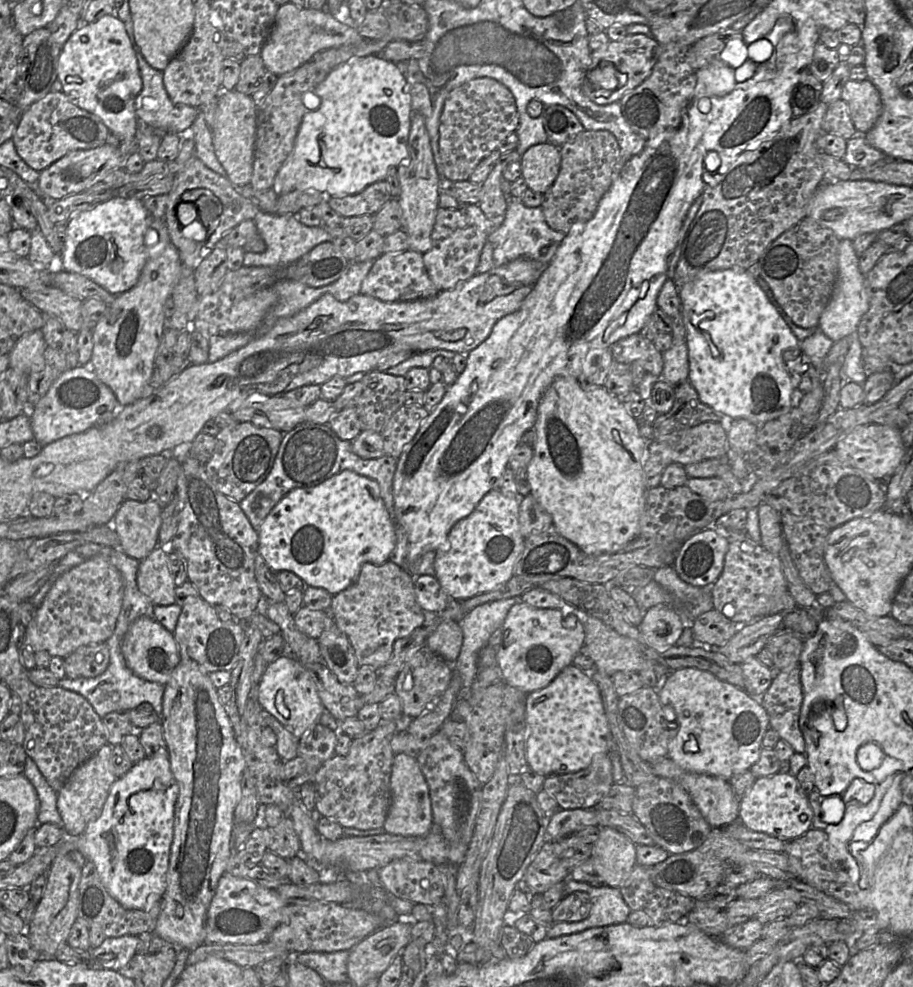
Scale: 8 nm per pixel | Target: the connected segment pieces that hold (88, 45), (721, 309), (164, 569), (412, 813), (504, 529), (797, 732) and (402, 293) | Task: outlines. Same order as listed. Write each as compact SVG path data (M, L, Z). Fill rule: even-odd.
M110 14L96 22L80 21L80 26L71 34L61 47L57 63L57 79L62 92L79 108L98 116L110 131L120 139L133 140L140 125L135 112L136 97L142 89L136 54L131 45L124 23Z
M729 268L724 270L708 271L698 275L695 279L685 283L678 288L681 303L681 313L686 329L685 342L688 348L689 375L688 382L695 388L700 401L720 413L726 423L729 420L745 419L757 426L761 426L770 420L776 419L787 413L793 407L794 387L791 382L791 376L783 360L783 353L786 350L795 350L800 348L800 343L789 326L780 316L774 305L768 299L765 292L757 283L756 279L749 275L746 269Z
M157 546L139 562L137 586L154 605L175 603L176 585L169 569L169 552L172 551L167 547Z
M406 753L394 756L390 787L391 806L384 822L385 831L402 836L426 835L433 825L433 816L428 784L416 758Z
M499 489L489 491L475 509L459 520L450 530L444 547L436 550L435 577L451 600L466 600L489 592L508 581L514 574L515 565L523 551L524 537L519 523L519 497L507 497Z
M799 665L789 671L779 671L759 700L768 714L770 728L795 752L805 754L805 740L799 727L803 702Z
M414 250L386 253L374 260L373 266L361 284L360 293L383 302L405 302L428 299L439 291L424 266L423 254Z

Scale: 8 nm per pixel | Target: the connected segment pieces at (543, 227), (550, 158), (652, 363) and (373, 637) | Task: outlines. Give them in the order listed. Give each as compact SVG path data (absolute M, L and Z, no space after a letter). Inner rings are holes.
M508 198L505 219L501 226L493 229L488 241L493 246L493 265L502 266L520 257L527 257L546 267L566 234L553 230L546 222L542 206L527 207L521 199Z
M550 142L530 147L520 160L528 188L543 194L555 182L561 167L560 147Z
M640 333L625 337L611 347L613 360L629 364L638 362L647 373L658 378L662 377L664 360L653 341L642 337Z
M391 560L379 565L364 563L356 581L333 595L328 611L353 646L359 667L369 665L376 670L390 660L397 639L428 623L428 614L416 599L415 577Z

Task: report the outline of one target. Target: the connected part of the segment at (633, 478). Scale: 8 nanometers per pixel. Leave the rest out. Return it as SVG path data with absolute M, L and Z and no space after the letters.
M559 377L540 399L532 428L536 440L528 466L530 493L552 517L556 531L593 555L617 551L634 539L649 489L644 475L648 444L621 399L609 394L604 386L585 387L576 378Z

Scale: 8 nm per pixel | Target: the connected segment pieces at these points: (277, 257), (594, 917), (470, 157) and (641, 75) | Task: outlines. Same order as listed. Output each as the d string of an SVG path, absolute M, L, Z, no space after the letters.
M260 211L253 220L258 233L265 241L266 249L261 253L245 252L243 265L247 267L288 265L307 254L315 246L333 239L323 227L306 226L293 214L280 215Z
M571 878L565 881L564 894L569 895L576 891L589 894L592 900L590 915L579 922L553 923L547 931L547 938L556 938L570 935L584 930L626 923L632 911L625 902L620 889L608 885L594 887L589 883L577 882Z
M489 77L472 79L453 89L444 102L439 127L439 151L443 166L443 182L469 181L479 163L514 133L519 114L512 92Z
M627 34L621 41L611 41L607 47L592 51L592 62L590 69L599 66L602 62L611 63L621 74L626 76L626 82L623 86L612 91L609 97L604 97L598 91L592 92L591 100L598 105L608 105L613 102L619 102L625 93L639 86L652 73L660 55L661 45L651 35Z

